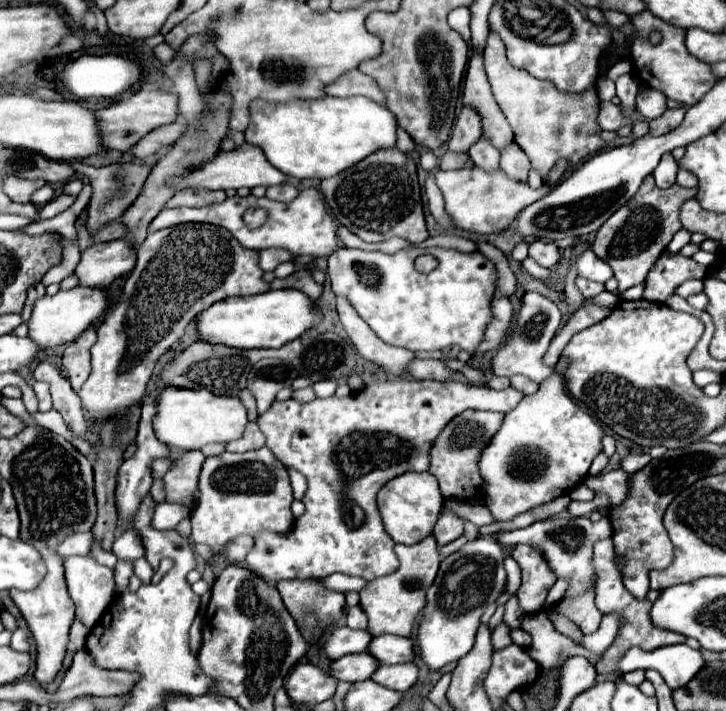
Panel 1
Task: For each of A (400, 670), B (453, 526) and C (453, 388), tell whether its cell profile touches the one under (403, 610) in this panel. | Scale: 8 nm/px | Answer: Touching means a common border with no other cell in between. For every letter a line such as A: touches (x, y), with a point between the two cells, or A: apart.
A: apart
B: touches (435, 540)
C: touches (393, 571)

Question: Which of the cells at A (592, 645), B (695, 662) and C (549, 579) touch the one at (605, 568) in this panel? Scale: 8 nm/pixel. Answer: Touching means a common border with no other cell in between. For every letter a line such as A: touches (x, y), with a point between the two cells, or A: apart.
A: touches (615, 631)
B: touches (645, 650)
C: apart

